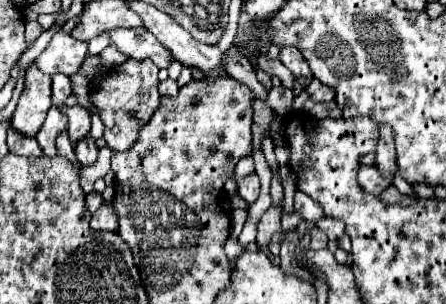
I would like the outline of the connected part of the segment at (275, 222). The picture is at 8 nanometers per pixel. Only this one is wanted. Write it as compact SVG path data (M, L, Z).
M271 205L263 213L263 217L259 219L259 227L257 229L259 229L259 233L257 233L257 245L259 245L261 251L267 251L271 237L275 233L283 233L283 229L281 229L281 209L275 207L275 205Z

